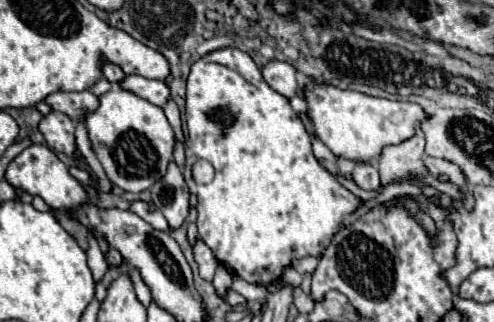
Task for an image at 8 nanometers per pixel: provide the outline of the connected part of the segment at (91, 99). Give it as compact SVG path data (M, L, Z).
M76 91L76 93L50 93L44 103L48 103L54 111L66 113L70 119L82 121L86 111L94 111L98 107L98 97L90 91Z

